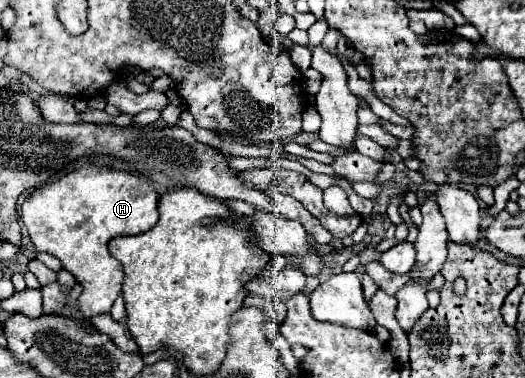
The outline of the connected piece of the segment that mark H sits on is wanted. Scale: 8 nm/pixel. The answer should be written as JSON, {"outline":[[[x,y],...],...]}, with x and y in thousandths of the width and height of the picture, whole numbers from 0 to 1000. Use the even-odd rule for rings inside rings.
{"outline":[[[160,437],[145,452],[118,463],[103,484],[80,489],[53,526],[46,526],[38,548],[38,585],[50,595],[65,653],[72,664],[88,664],[110,680],[122,712],[133,717],[145,733],[145,743],[156,754],[156,775],[145,791],[145,828],[160,849],[168,849],[183,833],[210,828],[217,791],[229,780],[236,722],[232,722],[232,701],[225,701],[225,685],[210,675],[206,638],[225,622],[274,616],[290,606],[301,585],[297,542],[301,542],[301,511],[293,505],[290,484],[278,468],[225,452],[213,442],[194,442],[194,437]]]}

